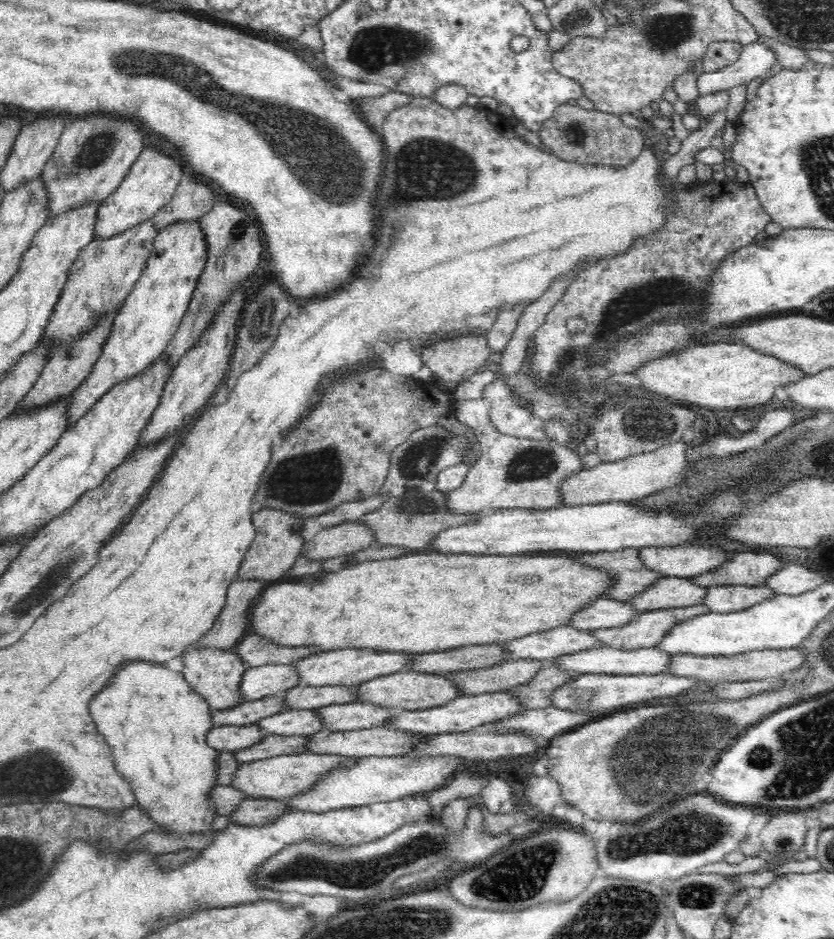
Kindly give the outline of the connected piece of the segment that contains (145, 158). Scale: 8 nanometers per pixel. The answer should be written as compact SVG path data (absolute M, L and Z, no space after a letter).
M150 148L143 150L118 188L102 201L102 206L97 212L93 240L114 236L115 233L124 232L152 218L158 210L171 202L182 176L184 176L182 166L178 162L174 162L164 154L158 154L158 150L150 150Z

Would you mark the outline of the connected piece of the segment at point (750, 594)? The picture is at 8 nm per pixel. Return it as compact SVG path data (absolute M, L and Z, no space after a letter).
M746 585L709 586L706 589L708 589L708 598L704 603L709 610L717 613L748 610L750 607L762 604L777 596L777 593L766 585L757 587L747 587Z

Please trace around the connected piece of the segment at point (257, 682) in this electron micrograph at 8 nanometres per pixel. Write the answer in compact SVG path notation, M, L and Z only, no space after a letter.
M293 664L262 665L246 670L241 679L241 694L253 701L298 687L298 673Z

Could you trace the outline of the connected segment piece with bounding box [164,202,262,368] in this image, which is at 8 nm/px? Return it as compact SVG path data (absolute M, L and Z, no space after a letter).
M216 202L210 212L198 219L208 241L208 262L193 292L185 318L181 320L176 334L165 348L164 353L172 361L173 368L176 368L178 361L188 350L194 348L203 330L210 325L215 310L229 297L233 288L244 281L246 276L254 272L260 264L260 254L262 254L260 228L254 226L254 222L244 222L242 218L248 218L242 210L234 208L228 202Z

